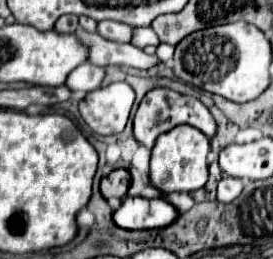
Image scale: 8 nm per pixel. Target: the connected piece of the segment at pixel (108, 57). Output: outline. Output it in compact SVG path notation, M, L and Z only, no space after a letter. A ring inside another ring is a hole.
M83 30L77 32L79 38L83 38L91 48L89 48L89 62L97 66L131 66L139 70L149 70L159 64L159 58L153 54L145 54L141 48L131 46L131 44L117 44L101 38L99 34L87 34Z

